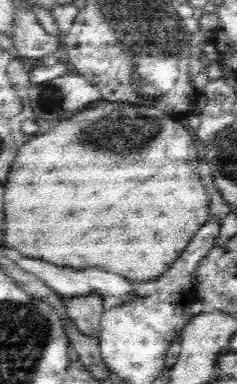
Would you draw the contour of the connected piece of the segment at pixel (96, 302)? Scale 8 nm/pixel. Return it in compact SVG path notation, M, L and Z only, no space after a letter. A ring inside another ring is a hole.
M98 292L68 298L65 303L66 315L78 326L80 333L91 338L96 338L100 333L104 310L104 300Z

